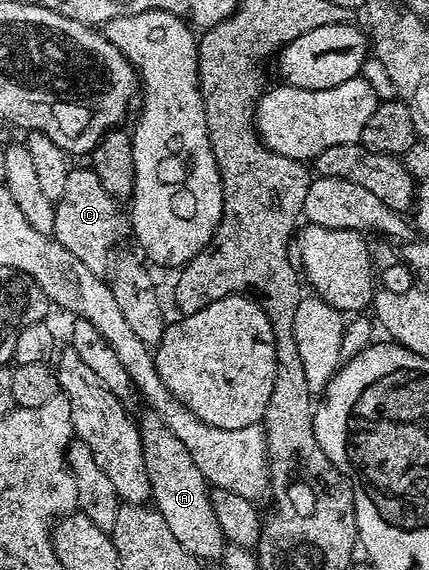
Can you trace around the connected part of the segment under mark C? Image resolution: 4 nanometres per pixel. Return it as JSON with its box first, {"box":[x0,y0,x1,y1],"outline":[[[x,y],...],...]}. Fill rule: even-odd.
{"box":[52,167,123,275],"outline":[[[92,167],[85,169],[70,168],[67,185],[62,197],[55,202],[55,219],[53,220],[52,236],[79,263],[87,266],[87,271],[98,275],[110,272],[113,248],[121,237],[121,221],[123,225],[123,209],[120,209],[118,198],[107,195],[103,191],[103,183],[99,183],[99,175],[95,175]]]}

